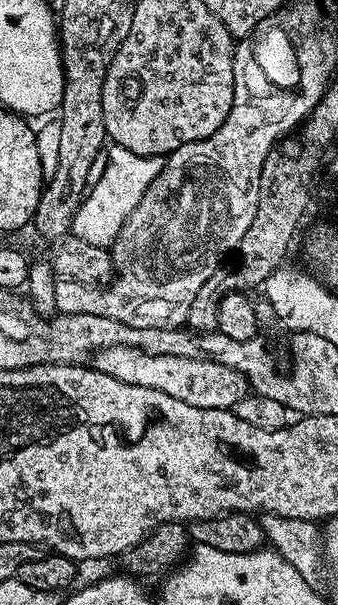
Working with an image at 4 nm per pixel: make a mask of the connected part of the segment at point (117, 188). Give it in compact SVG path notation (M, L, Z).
M112 144L107 147L106 168L102 169L102 176L98 182L89 185L80 207L72 217L71 237L86 240L86 244L98 244L105 248L111 247L126 223L126 218L153 183L154 178L162 172L165 159L154 156L138 156L138 152L130 152L130 148Z

